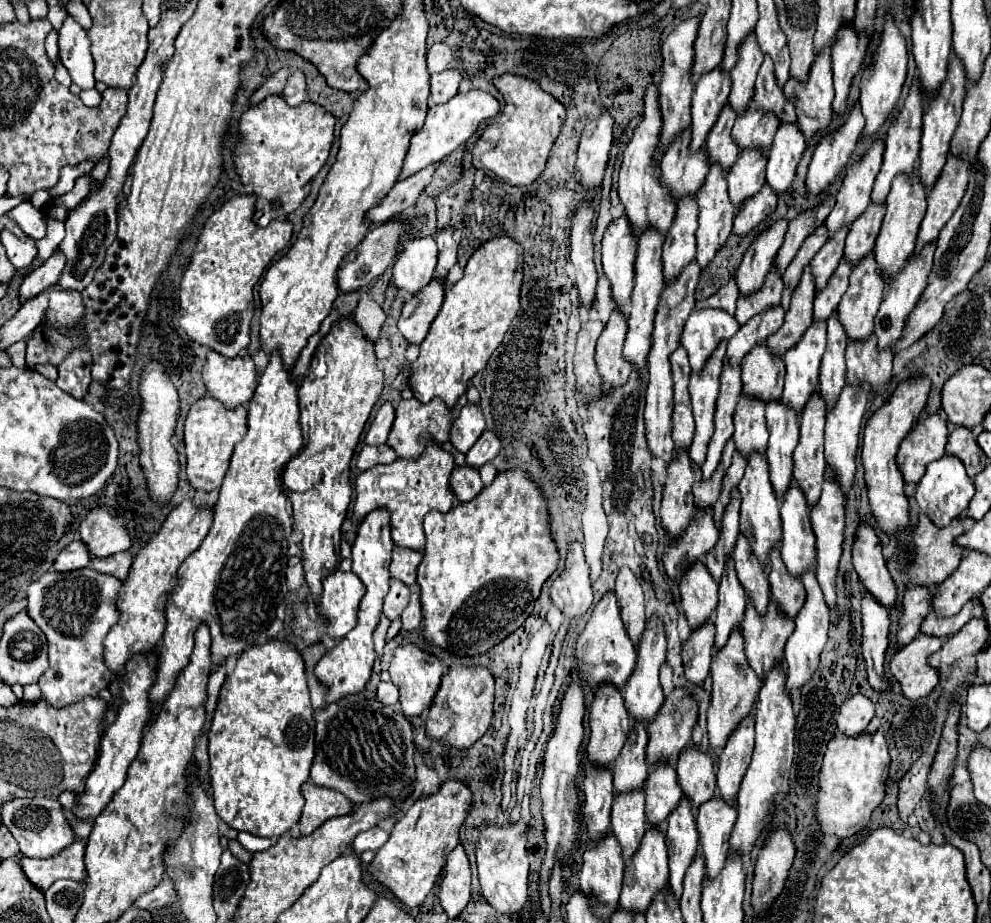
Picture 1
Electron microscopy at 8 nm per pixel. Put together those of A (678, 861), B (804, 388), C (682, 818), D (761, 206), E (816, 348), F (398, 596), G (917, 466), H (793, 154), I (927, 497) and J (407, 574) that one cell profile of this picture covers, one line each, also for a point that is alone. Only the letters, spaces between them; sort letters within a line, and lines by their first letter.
A C
B E
D
F
G
H
I
J

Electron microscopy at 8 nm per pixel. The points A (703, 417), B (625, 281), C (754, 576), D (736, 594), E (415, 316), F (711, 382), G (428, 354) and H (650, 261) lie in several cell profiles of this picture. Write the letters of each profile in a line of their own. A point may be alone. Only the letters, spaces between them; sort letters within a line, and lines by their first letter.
A F
B
C
D
E
G
H

